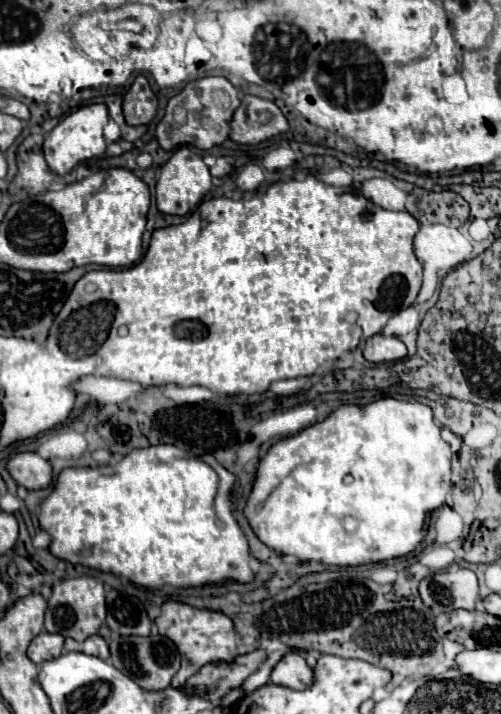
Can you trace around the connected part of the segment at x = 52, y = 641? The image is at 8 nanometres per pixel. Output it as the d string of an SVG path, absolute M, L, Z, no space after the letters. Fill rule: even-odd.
M41 632L39 636L35 636L31 640L27 656L35 664L43 664L45 660L53 660L53 658L61 656L61 652L63 652L63 636Z

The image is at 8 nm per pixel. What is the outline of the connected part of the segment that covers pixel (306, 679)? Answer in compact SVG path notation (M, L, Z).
M287 654L271 672L271 682L279 686L287 686L293 690L309 688L313 684L313 668L299 654Z

